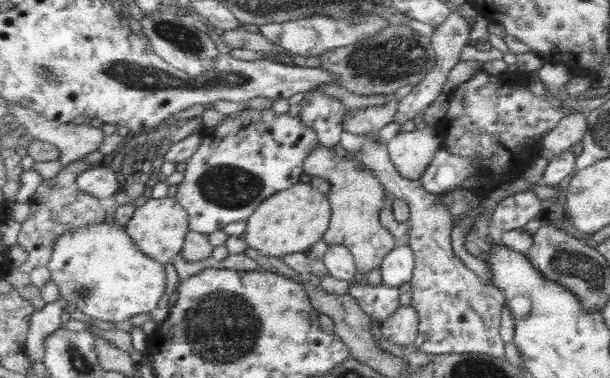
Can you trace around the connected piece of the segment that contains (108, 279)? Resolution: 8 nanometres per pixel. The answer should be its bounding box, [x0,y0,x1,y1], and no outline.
[47,222,168,324]

